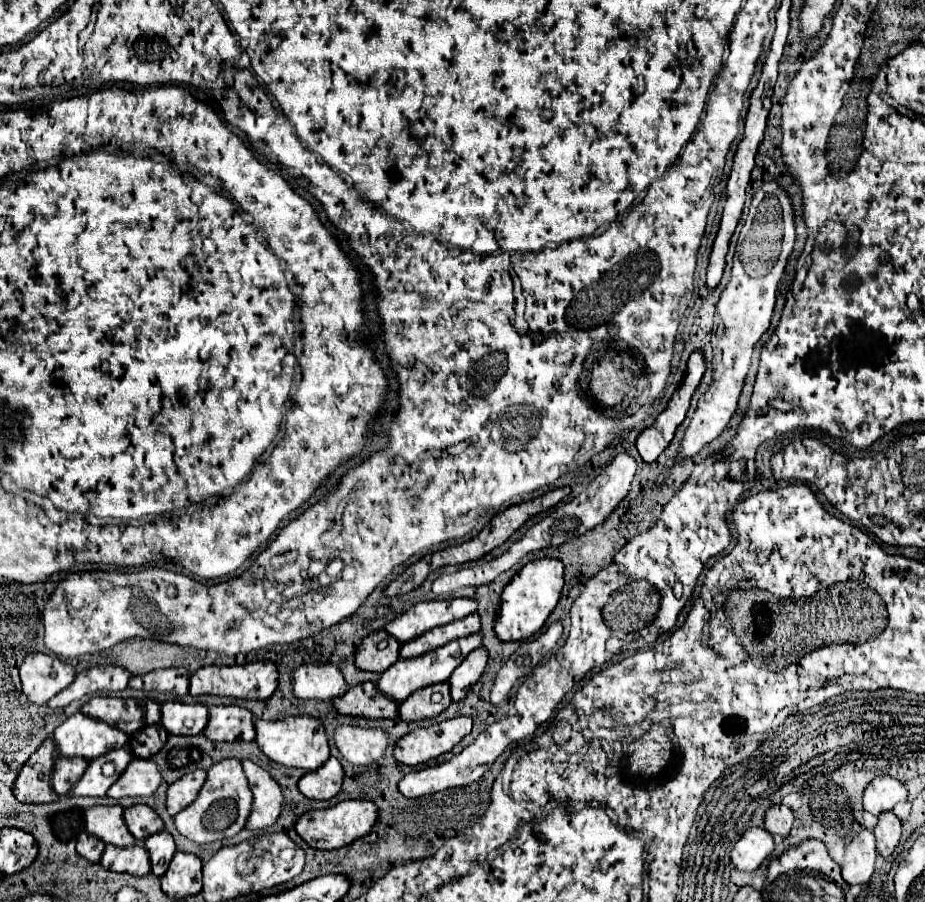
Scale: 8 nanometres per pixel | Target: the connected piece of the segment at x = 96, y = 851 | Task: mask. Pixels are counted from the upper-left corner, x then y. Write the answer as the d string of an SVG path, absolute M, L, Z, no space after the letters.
M80 833L78 839L76 839L76 851L82 857L86 857L90 863L98 863L100 857L102 857L102 851L104 851L104 843L94 835Z

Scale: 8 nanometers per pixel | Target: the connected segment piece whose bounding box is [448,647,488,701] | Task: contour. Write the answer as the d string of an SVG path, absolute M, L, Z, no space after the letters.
M482 647L474 649L474 651L470 651L470 655L466 655L466 659L454 669L454 673L448 679L452 701L460 701L466 697L468 689L474 683L478 683L478 679L482 677L486 663L488 663L488 651Z

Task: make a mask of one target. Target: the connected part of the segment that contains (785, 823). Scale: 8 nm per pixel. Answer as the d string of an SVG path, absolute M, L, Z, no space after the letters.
M772 805L764 815L764 827L772 835L780 835L780 837L786 837L790 833L792 821L794 821L794 815L786 805Z

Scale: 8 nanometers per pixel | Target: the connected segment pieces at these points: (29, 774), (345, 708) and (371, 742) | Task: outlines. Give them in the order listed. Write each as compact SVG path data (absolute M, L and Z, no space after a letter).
M48 737L42 747L28 759L28 763L22 767L16 783L14 783L14 795L22 803L50 803L58 799L58 795L52 791L50 775L54 771L54 761L58 757L58 751L54 749L54 739Z
M362 683L352 687L346 695L334 699L334 707L342 715L354 715L354 717L370 717L370 719L380 719L380 717L398 717L400 705L394 703L390 697L386 697L374 683Z
M342 725L334 733L338 751L352 765L370 765L384 757L384 751L390 743L390 731L370 729L358 725Z

